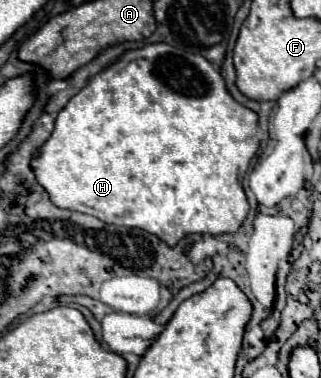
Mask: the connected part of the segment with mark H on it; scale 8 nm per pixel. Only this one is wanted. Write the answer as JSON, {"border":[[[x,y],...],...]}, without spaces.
{"border":[[[158,42],[158,44],[148,44],[138,50],[126,52],[122,58],[118,58],[110,68],[102,70],[98,76],[94,76],[58,114],[56,126],[52,136],[46,140],[42,146],[42,152],[38,158],[34,158],[34,174],[38,176],[38,182],[46,188],[50,194],[50,200],[58,204],[60,208],[70,208],[74,212],[90,214],[106,224],[116,224],[116,226],[128,226],[128,228],[142,228],[154,236],[158,236],[162,242],[168,246],[176,246],[184,236],[188,234],[234,234],[242,226],[246,214],[248,214],[248,198],[242,188],[242,178],[250,166],[250,160],[254,158],[260,140],[256,136],[258,130],[258,114],[252,112],[250,108],[242,106],[236,102],[228,88],[226,82],[216,66],[212,66],[204,56],[200,54],[190,54],[176,50],[172,52],[170,44]]]}

